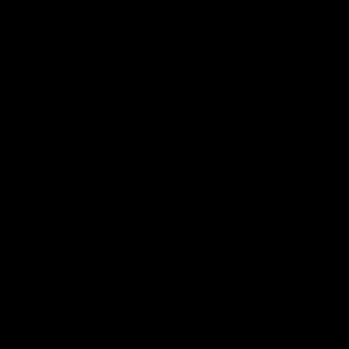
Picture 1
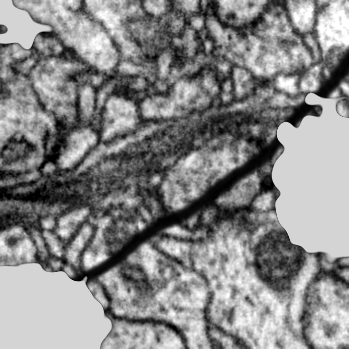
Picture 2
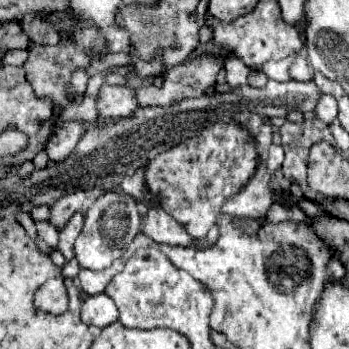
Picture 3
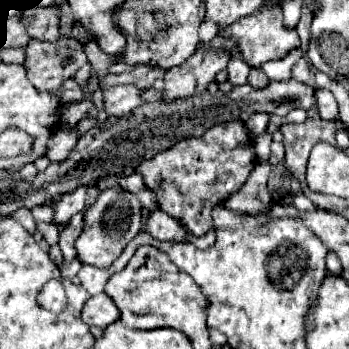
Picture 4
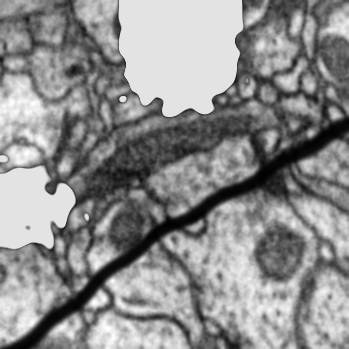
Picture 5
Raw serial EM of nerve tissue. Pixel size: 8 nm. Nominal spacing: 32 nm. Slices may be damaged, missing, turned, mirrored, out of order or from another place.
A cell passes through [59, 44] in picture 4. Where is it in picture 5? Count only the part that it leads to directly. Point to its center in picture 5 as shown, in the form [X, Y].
[54, 70]

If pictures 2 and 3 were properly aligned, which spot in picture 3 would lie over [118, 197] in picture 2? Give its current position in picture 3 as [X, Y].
[108, 185]

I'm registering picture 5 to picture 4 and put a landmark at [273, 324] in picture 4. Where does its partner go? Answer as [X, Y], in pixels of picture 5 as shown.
[268, 316]

